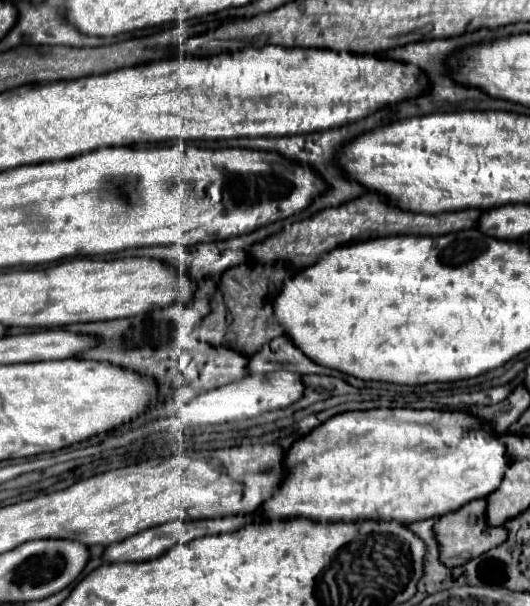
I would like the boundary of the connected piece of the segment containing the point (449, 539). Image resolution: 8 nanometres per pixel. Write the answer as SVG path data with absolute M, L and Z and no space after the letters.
M478 499L478 501L466 503L462 509L454 511L454 513L446 513L446 515L436 519L434 535L436 535L436 541L438 541L438 549L440 549L440 561L446 567L454 569L458 565L464 565L466 561L480 557L482 553L498 547L506 539L506 529L486 525L484 513L486 513L486 499Z

